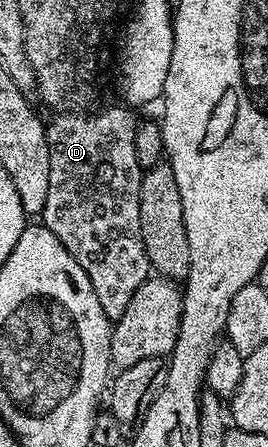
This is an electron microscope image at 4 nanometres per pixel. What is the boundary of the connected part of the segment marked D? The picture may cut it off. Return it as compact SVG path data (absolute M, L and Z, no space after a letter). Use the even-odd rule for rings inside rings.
M118 105L99 113L58 111L48 121L48 203L44 203L40 214L41 224L64 243L72 259L84 267L84 275L92 279L92 291L96 291L96 299L100 299L100 307L104 307L104 315L108 315L111 323L124 315L136 287L140 287L151 272L144 239L140 235L140 183L144 172L140 163L136 163L136 135L140 121L130 114L133 112L129 108Z

